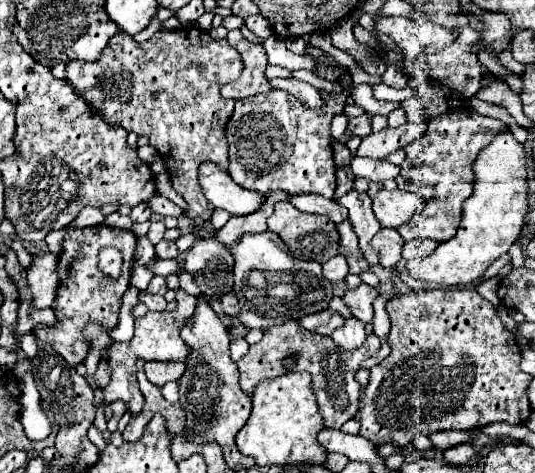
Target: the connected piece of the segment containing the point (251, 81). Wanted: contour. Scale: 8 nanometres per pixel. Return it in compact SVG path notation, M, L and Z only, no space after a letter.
M240 29L228 31L228 43L240 53L244 67L236 81L222 87L222 95L230 99L246 99L258 93L266 93L270 89L270 83L264 75L264 69L266 69L264 47L246 41Z

